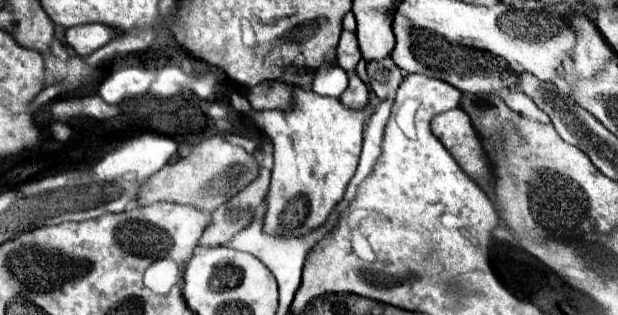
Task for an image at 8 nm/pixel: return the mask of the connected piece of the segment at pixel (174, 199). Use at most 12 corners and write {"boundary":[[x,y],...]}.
{"boundary":[[215,135],[139,187],[137,203],[211,213],[257,177],[243,147]]}

